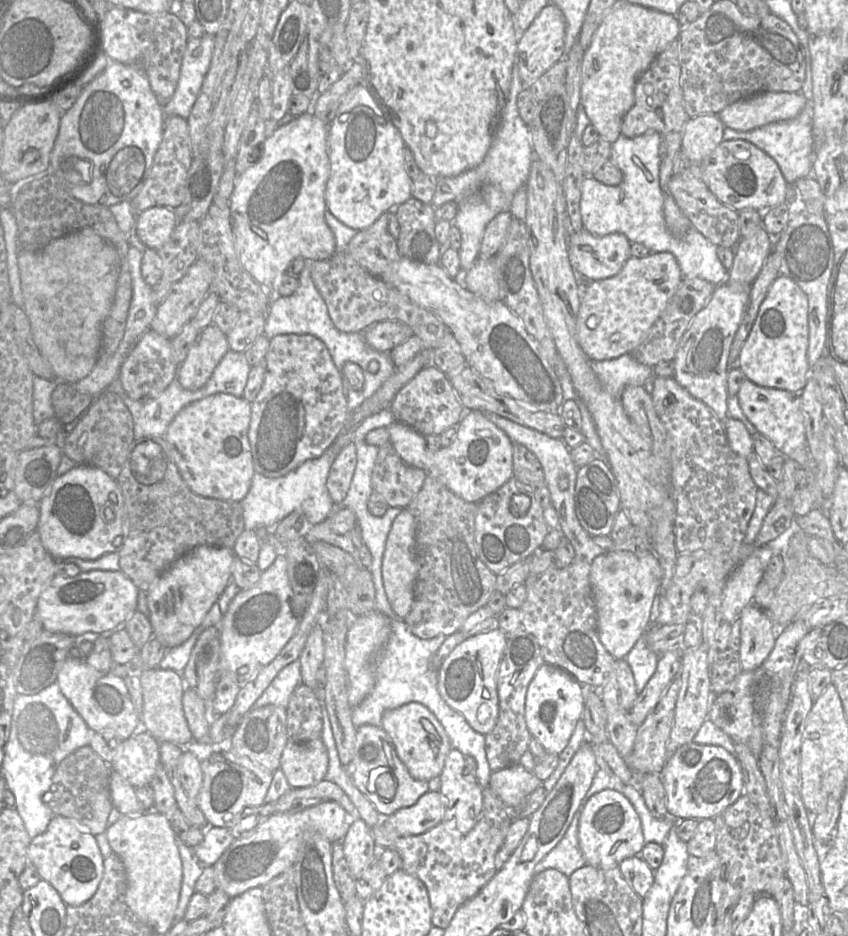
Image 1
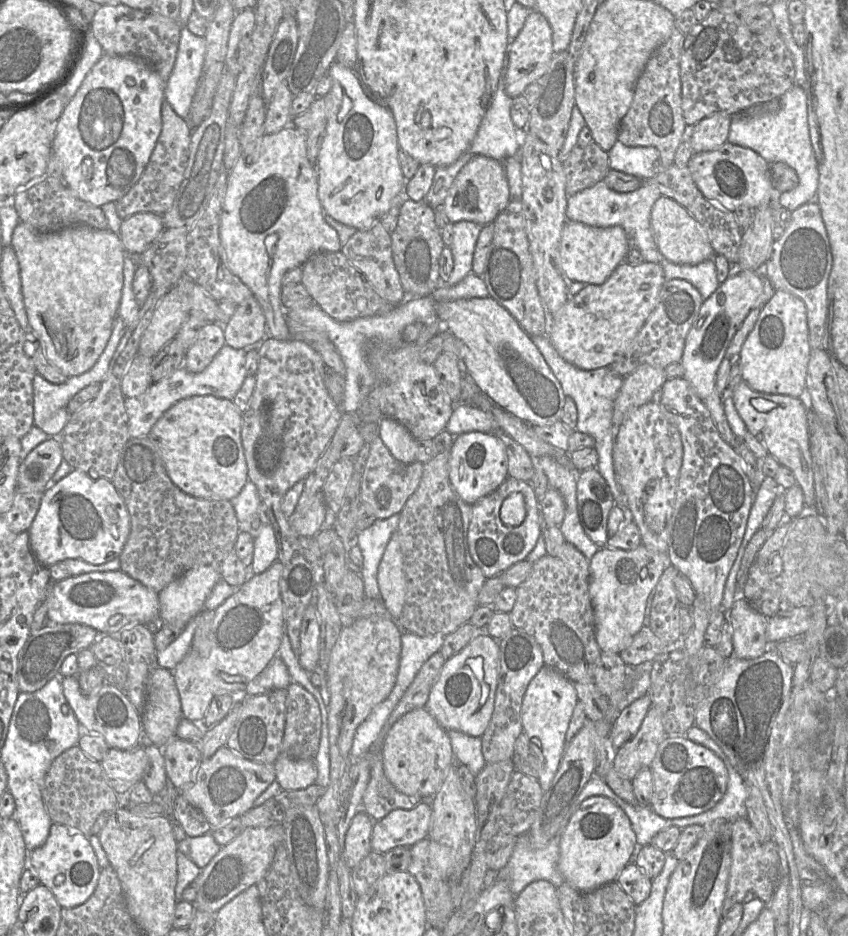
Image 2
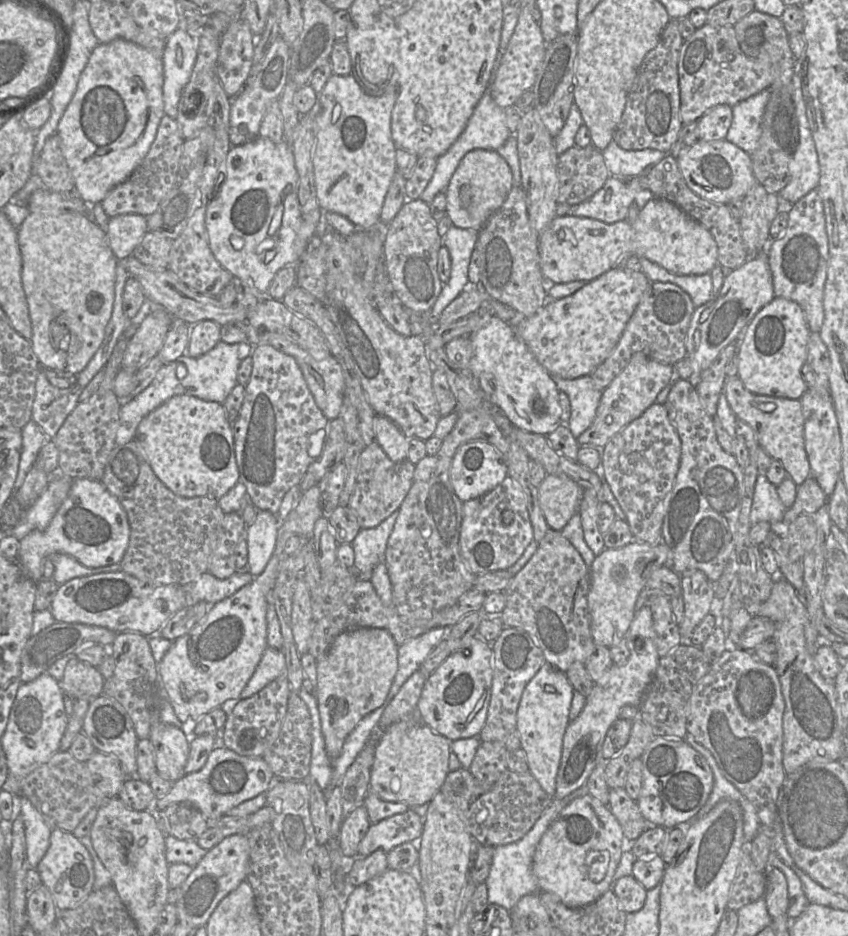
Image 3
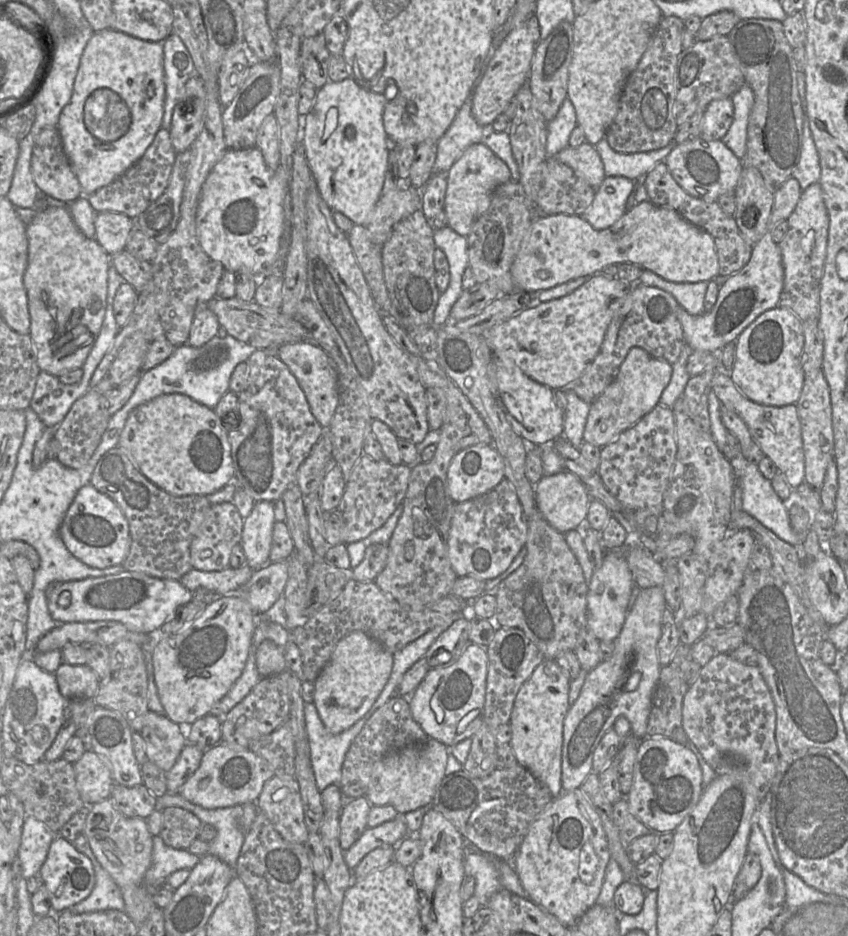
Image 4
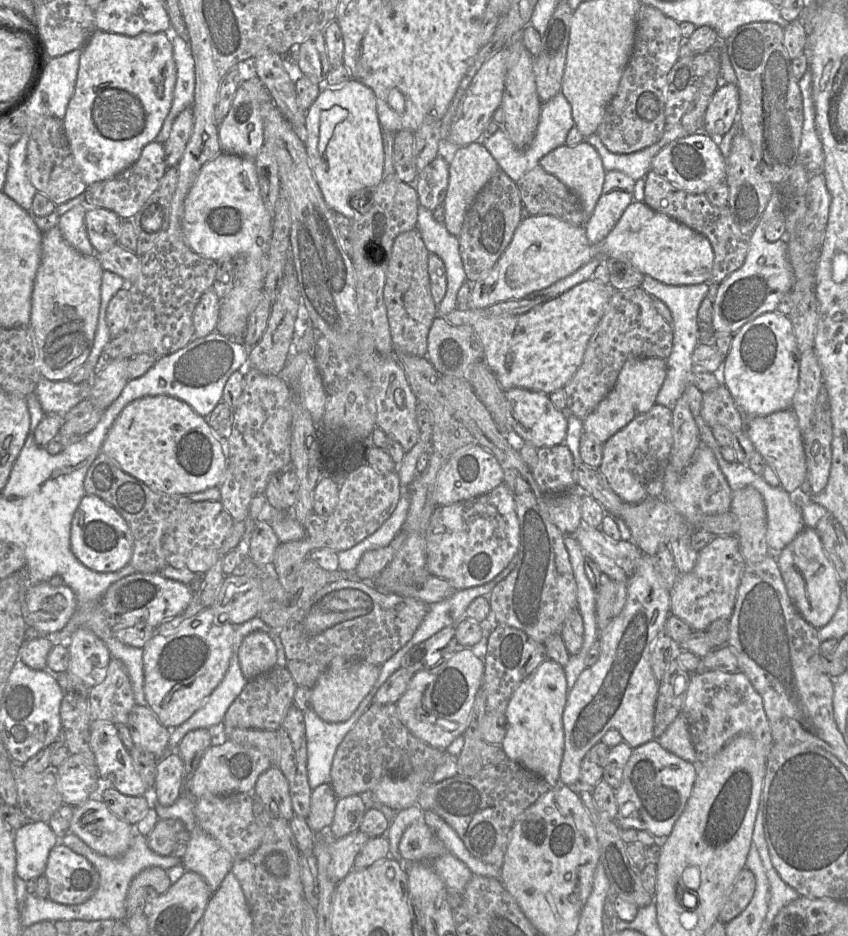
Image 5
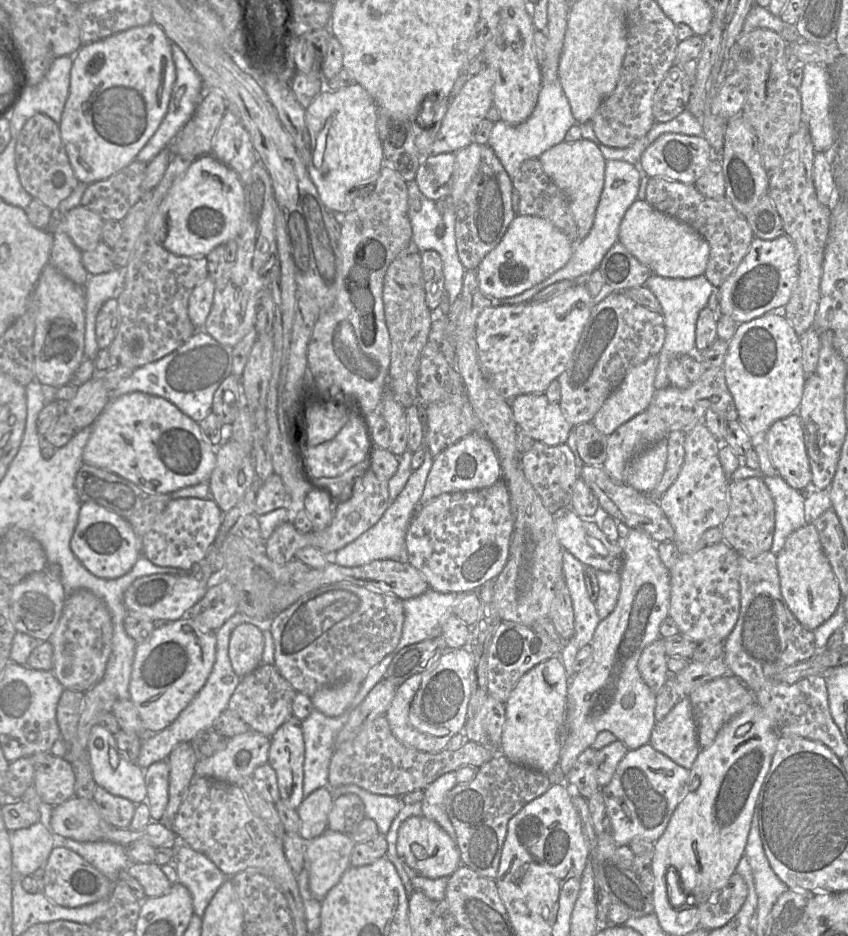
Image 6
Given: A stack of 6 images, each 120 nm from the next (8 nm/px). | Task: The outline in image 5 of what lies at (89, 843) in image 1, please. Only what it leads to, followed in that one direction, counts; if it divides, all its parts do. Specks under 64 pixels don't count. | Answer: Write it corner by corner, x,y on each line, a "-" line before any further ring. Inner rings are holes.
60,842
50,850
44,876
48,883
48,899
66,905
85,902
99,882
95,867

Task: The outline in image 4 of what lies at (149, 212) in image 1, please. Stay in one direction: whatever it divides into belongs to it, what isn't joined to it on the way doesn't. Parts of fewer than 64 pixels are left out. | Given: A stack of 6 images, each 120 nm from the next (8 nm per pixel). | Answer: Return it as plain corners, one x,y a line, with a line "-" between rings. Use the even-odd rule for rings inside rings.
99,212
95,215
95,239
110,256
125,250
135,220
123,213

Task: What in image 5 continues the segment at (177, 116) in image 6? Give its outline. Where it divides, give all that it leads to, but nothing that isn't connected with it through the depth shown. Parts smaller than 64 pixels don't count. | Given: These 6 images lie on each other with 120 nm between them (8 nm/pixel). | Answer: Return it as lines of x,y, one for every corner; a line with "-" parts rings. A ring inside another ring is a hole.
173,32
170,34
176,66
173,100
155,141
164,144
168,139
175,118
186,108
192,107
195,92
195,62
187,41

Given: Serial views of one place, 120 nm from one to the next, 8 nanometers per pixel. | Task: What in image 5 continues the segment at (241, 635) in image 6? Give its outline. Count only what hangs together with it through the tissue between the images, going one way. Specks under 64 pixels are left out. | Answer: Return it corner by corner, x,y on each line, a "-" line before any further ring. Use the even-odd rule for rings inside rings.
255,631
248,634
238,649
241,672
247,680
277,667
277,648
268,633

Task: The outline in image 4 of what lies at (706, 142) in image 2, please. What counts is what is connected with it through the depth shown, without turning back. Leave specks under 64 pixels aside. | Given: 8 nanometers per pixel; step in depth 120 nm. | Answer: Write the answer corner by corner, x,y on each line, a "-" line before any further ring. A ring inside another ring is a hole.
731,97
712,100
704,111
702,134
705,139
721,140
734,119
734,104

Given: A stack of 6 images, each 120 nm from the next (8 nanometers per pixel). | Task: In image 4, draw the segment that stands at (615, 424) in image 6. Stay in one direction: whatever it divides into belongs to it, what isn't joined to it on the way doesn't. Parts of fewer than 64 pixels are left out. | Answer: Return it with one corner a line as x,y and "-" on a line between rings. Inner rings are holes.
633,347
620,366
616,379
590,406
583,441
602,448
623,431
634,426
656,405
672,375
672,365
654,358
645,350

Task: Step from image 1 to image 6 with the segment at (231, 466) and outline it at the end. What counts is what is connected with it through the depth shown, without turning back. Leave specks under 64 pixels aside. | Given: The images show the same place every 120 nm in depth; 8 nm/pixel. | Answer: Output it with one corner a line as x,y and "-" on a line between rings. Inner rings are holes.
131,392
118,397
115,400
110,400
105,406
101,414
92,424
92,432
90,438
83,451
83,463
92,465
111,473
114,473
141,488
149,493
170,494
179,489
194,486
199,483
208,483
208,480
216,466
216,447
212,446
209,441
206,441
199,423
195,422
189,416
184,414
177,406
165,398
152,396
142,392

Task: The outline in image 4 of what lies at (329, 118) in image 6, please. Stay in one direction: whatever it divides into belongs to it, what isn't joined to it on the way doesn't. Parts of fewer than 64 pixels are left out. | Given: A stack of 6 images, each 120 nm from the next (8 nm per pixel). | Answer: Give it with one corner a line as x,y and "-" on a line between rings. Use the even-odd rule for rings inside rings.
351,78
341,82
329,81
318,89
315,104
306,115
306,125
302,131
300,145
304,150
317,189
332,211
342,213
354,224
366,227
382,195
389,155
389,137
384,129
383,112
388,101
395,99
398,93
399,89
396,85
389,84
383,95
364,89

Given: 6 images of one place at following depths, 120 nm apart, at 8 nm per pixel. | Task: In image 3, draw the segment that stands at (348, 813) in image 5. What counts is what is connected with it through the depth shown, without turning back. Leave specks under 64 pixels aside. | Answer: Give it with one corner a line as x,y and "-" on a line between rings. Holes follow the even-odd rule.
363,805
357,807
342,821
338,844
346,857
357,857
359,843
366,835
370,825
367,810

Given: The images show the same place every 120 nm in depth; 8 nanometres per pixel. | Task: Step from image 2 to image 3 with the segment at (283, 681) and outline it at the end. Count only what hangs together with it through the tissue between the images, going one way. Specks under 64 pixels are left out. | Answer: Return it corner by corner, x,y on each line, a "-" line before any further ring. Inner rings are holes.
267,647
239,698
248,698
259,692
273,680
286,675
287,668
282,650

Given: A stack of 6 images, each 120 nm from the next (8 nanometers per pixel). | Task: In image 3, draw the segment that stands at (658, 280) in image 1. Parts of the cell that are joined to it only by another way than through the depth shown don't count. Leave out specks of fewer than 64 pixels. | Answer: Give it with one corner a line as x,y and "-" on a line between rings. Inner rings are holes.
610,269
596,279
588,282
581,289
576,291
574,294
565,298
557,300
548,300
547,303
534,315
524,318
516,327
515,332
517,336
524,341
529,350
535,356
538,363
552,376
560,377
563,379
576,379
582,376
590,375
600,364
602,364
615,349
618,344
622,333
633,315
639,301
649,285
650,280
642,271
630,271
628,269

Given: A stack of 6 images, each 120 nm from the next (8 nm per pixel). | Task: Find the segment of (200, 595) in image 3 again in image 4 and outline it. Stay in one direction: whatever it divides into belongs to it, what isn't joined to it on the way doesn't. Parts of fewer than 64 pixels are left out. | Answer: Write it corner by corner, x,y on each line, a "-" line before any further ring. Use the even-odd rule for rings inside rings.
248,565
240,568
228,567
222,571
200,571
191,569
179,582
189,591
205,588
217,596
224,596
246,584
253,575

